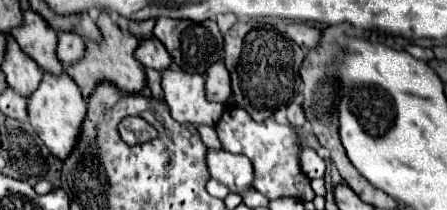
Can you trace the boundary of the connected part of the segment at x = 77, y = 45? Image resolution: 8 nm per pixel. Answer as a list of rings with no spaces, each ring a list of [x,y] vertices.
[[[60,33],[58,39],[58,49],[56,49],[60,61],[64,67],[80,61],[86,53],[86,45],[84,39],[80,39],[80,35],[72,35],[72,33]]]

